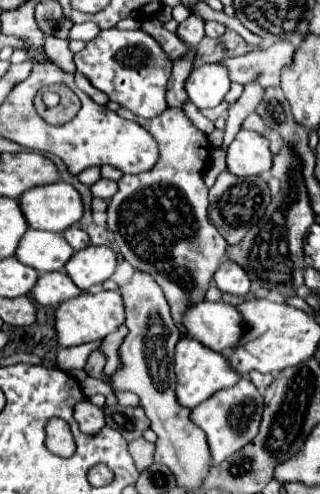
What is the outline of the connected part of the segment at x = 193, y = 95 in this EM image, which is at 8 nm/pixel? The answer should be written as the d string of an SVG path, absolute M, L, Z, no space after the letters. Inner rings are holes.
M209 63L191 71L185 89L189 99L199 109L207 109L207 107L217 107L223 101L225 93L229 91L229 85L231 79L227 67L223 63Z

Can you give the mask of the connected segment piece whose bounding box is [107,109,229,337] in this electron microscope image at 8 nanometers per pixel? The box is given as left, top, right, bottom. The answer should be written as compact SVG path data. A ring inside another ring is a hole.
M167 109L157 119L141 119L139 125L159 143L161 159L147 173L123 175L119 179L119 191L109 201L107 225L115 235L121 255L135 269L151 273L161 285L169 299L173 321L181 337L185 337L183 315L189 305L197 305L205 299L213 273L223 263L229 247L207 219L209 189L203 183L203 171L211 153L209 141L181 109Z

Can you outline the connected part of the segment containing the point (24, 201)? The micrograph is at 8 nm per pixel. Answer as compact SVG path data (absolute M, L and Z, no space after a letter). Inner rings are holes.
M63 181L25 191L19 205L31 229L59 227L59 233L63 233L83 217L83 201L79 191Z

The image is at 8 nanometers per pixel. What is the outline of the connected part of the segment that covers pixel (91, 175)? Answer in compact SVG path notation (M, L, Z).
M89 167L87 171L83 171L81 175L77 175L77 179L81 181L81 183L85 183L85 185L93 185L93 183L97 183L99 181L99 177L101 177L101 171L99 171L99 167Z

